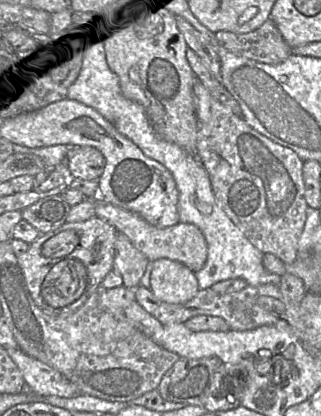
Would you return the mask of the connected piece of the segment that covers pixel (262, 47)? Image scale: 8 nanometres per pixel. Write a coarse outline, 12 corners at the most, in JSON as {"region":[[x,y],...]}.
{"region":[[270,18],[249,33],[218,31],[236,56],[279,64],[292,47]]}

